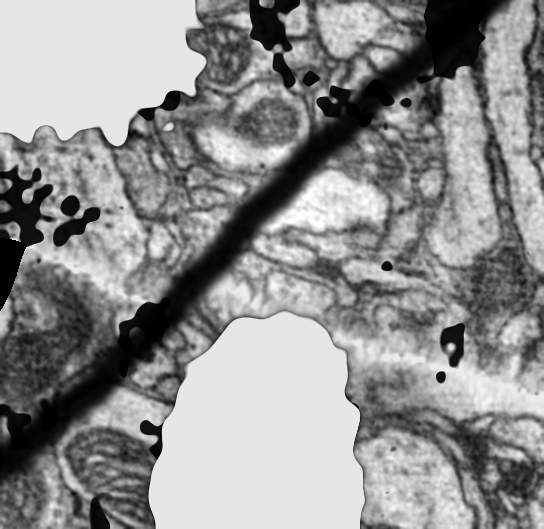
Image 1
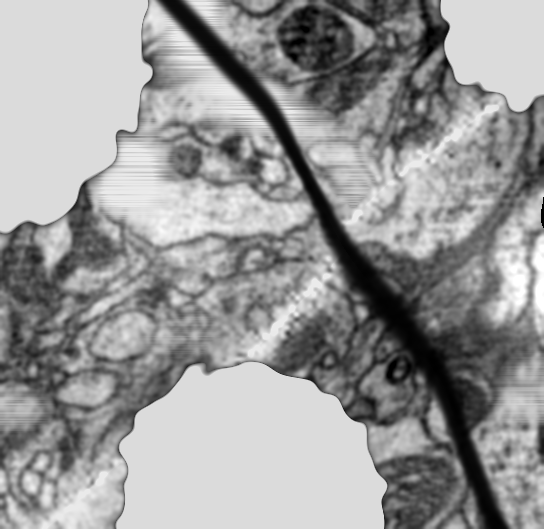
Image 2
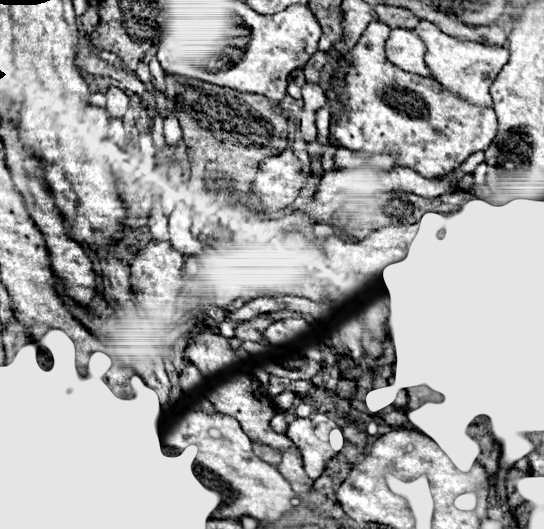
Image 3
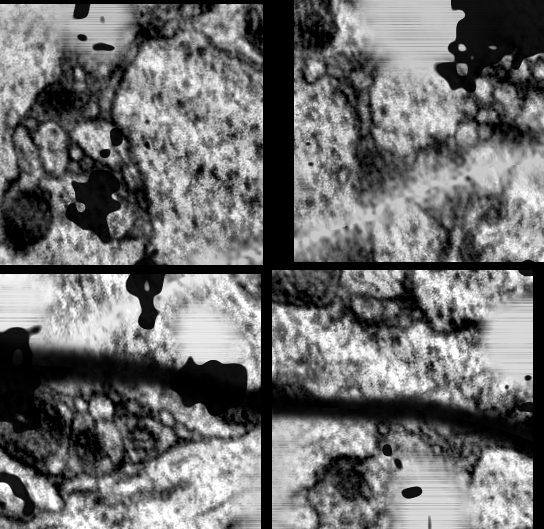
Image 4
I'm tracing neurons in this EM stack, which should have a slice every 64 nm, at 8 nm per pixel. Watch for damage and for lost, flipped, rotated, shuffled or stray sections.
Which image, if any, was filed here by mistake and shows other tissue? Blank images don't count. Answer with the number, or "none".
4

